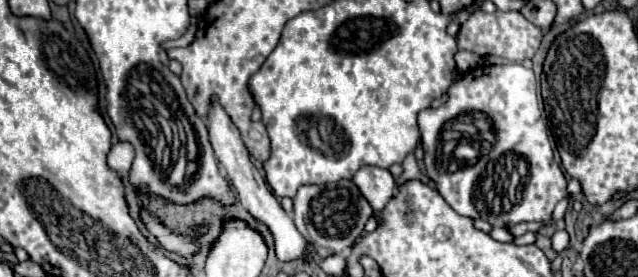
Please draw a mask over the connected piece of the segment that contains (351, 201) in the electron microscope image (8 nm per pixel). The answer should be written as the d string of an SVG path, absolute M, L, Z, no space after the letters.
M339 180L335 184L299 188L297 196L293 198L293 216L301 236L315 248L321 258L327 258L353 246L367 220L373 216L373 208L351 180Z

